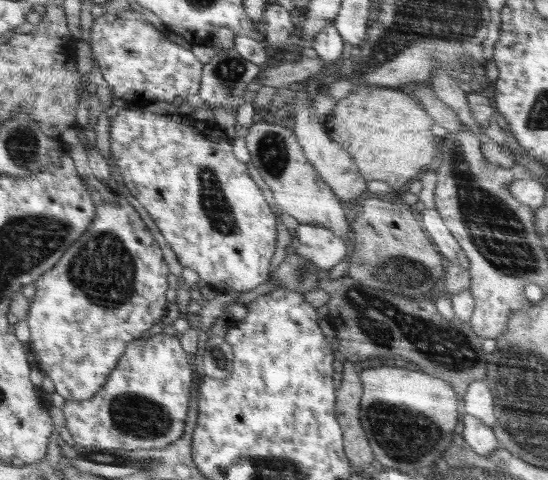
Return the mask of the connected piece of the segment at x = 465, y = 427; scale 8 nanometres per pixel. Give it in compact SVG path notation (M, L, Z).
M464 413L460 425L460 434L464 435L465 443L468 443L468 446L476 453L488 455L490 451L498 449L498 439L492 433L492 429L472 415Z

